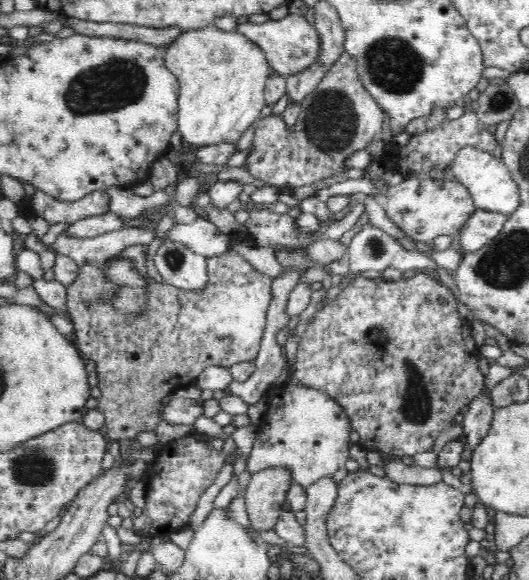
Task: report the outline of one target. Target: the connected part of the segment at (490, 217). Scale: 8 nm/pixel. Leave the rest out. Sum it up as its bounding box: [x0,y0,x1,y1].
[459,209,508,254]

